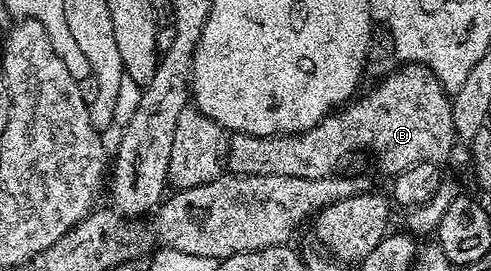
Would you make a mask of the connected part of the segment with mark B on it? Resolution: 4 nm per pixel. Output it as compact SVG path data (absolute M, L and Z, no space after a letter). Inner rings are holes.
M403 63L373 87L371 92L363 91L353 102L301 132L272 136L233 133L224 152L225 167L235 176L288 175L322 179L335 175L345 156L374 148L379 170L387 178L393 178L408 170L408 166L416 166L416 162L441 165L442 160L453 154L456 145L454 106L432 70L422 64Z

